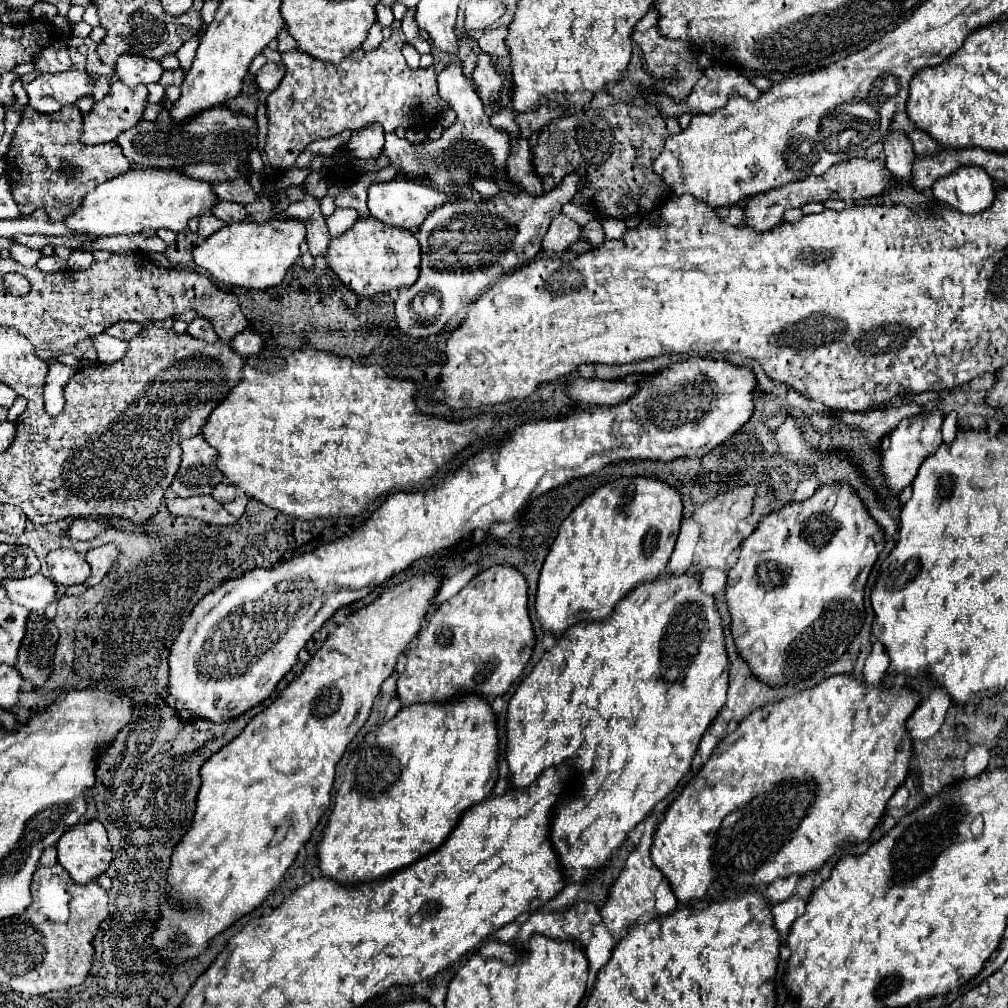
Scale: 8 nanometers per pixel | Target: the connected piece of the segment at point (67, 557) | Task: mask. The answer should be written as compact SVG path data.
M55 549L47 555L47 567L51 573L51 581L61 583L65 587L85 583L91 575L91 569L83 555L73 549Z

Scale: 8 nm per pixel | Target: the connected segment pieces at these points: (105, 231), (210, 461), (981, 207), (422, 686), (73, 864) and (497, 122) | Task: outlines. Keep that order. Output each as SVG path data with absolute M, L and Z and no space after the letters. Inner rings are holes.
M135 169L89 191L83 197L81 205L71 211L63 223L73 233L87 233L93 237L131 235L149 229L157 231L161 227L181 233L191 217L201 217L207 209L213 209L215 203L217 197L213 193L213 187L205 181L195 181L175 171Z
M201 435L183 439L179 445L183 451L181 465L169 485L169 491L177 497L209 495L223 479L219 469L215 469L215 449L211 449Z
M959 167L939 177L931 191L939 203L967 215L981 213L993 203L993 181L983 167Z
M493 565L471 579L469 585L465 585L455 597L439 605L433 613L433 619L429 619L427 625L419 631L419 637L415 639L417 647L407 651L405 671L397 681L397 695L401 703L411 705L427 701L449 701L461 691L479 693L487 699L503 695L521 675L535 647L535 631L529 619L527 599L525 575L511 565Z
M99 821L79 823L57 841L57 861L75 883L95 881L111 863L111 847Z
M503 109L501 113L495 113L495 115L491 117L491 123L493 123L497 129L507 131L511 137L519 137L519 127L515 125L513 113L511 113L509 109Z

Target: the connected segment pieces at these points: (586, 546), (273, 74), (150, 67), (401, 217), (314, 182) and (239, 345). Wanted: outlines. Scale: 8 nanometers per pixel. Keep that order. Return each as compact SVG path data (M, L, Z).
M621 477L595 489L585 497L561 523L549 555L543 563L537 589L537 617L543 629L563 635L571 625L581 621L603 621L613 613L613 607L625 593L633 591L645 581L661 577L673 553L679 525L683 519L681 495L667 483L649 477Z
M267 63L263 65L257 75L255 75L255 85L261 89L261 91L267 91L271 93L273 89L277 89L277 85L281 83L285 75L285 69L283 69L283 63Z
M135 55L119 57L115 71L119 81L123 81L127 87L135 87L139 83L143 85L157 83L163 75L163 67L159 61L151 61L151 59L135 57Z
M397 175L396 179L389 182L378 182L372 184L367 189L367 207L369 207L369 215L383 221L385 225L391 227L401 227L401 229L415 229L423 223L423 219L427 217L427 213L431 213L431 209L443 205L443 193L439 193L437 189L431 187L423 187L417 183L411 183L405 176Z
M309 173L307 179L305 179L305 189L315 195L317 199L323 199L327 195L327 185L325 185L325 179L319 175L319 173Z
M247 327L247 329L243 329L239 335L235 335L235 337L231 339L231 347L233 347L233 351L235 351L237 355L241 355L241 357L259 353L259 349L261 349L261 335L259 335L255 329Z

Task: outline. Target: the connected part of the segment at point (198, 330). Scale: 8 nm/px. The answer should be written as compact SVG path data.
M195 317L193 323L189 323L187 333L189 333L191 337L195 337L195 339L207 339L207 343L217 341L217 337L215 337L215 329L211 329L211 325L207 325L201 317Z

